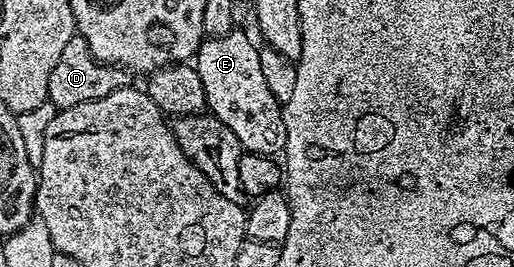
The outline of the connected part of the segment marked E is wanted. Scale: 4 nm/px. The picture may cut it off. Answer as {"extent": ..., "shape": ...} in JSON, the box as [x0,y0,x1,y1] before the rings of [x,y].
{"extent":[193,31,285,157],"shape":[[[232,31],[220,37],[207,37],[199,44],[199,51],[193,58],[193,64],[197,75],[201,75],[201,87],[205,87],[207,109],[211,116],[221,119],[221,123],[225,123],[225,127],[229,127],[229,131],[237,135],[241,147],[246,152],[275,157],[282,154],[285,147],[285,119],[282,104],[274,98],[268,84],[265,83],[259,50],[260,46],[254,45],[245,34]]]}

